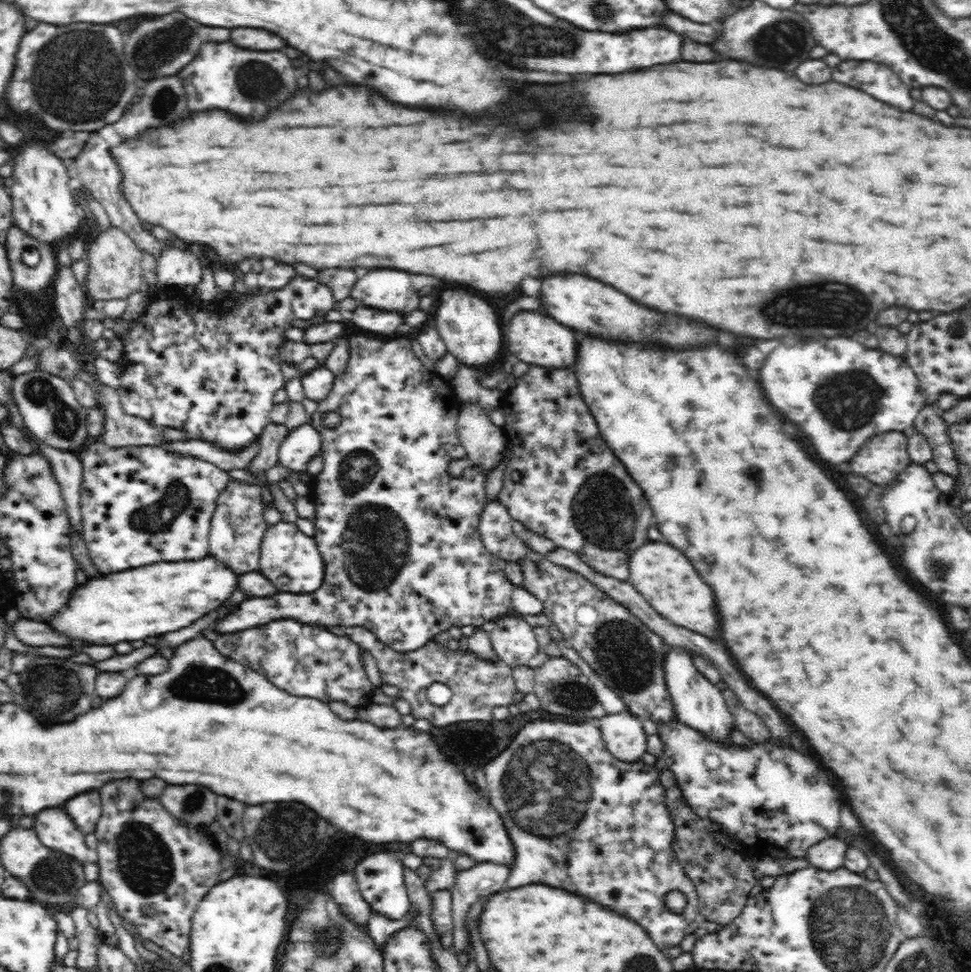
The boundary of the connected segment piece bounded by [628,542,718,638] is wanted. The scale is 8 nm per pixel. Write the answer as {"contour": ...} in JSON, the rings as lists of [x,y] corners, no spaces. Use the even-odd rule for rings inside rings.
{"contour":[[[648,542],[642,548],[636,548],[636,552],[632,554],[628,580],[646,598],[646,602],[672,624],[700,632],[708,638],[718,632],[716,602],[710,586],[700,580],[688,558],[682,556],[674,546],[662,542]]]}

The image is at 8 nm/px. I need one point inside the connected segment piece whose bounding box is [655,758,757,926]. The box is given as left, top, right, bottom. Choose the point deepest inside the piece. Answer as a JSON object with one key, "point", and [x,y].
{"point":[723,879]}

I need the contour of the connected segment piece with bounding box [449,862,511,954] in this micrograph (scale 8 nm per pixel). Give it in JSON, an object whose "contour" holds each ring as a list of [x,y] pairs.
{"contour":[[[492,862],[476,863],[473,867],[458,871],[454,878],[454,888],[450,888],[452,915],[454,916],[455,954],[466,951],[469,947],[469,933],[465,932],[466,914],[470,906],[480,898],[504,890],[510,876],[508,865]]]}

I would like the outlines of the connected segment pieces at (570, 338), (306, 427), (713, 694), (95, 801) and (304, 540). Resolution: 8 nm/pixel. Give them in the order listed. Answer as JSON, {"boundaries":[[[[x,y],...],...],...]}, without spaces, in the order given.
{"boundaries":[[[[520,312],[510,320],[510,336],[508,346],[518,360],[526,364],[543,365],[544,368],[568,368],[576,362],[576,336],[566,326],[558,324],[556,320],[536,314],[536,312]]],[[[310,423],[302,424],[282,442],[278,452],[279,465],[294,472],[304,472],[310,460],[321,452],[321,437]]],[[[665,654],[664,661],[665,683],[674,704],[674,713],[677,719],[690,728],[695,728],[706,736],[716,741],[727,741],[730,734],[736,729],[735,720],[730,713],[725,698],[723,697],[722,686],[712,684],[696,669],[695,663],[686,654]]],[[[88,792],[72,798],[72,802],[64,804],[68,816],[72,818],[74,824],[80,832],[86,836],[95,832],[99,818],[101,817],[101,804],[98,792]]],[[[280,521],[268,528],[263,536],[257,571],[262,573],[278,591],[304,594],[320,588],[326,569],[315,537],[300,532],[296,523]]]]}

